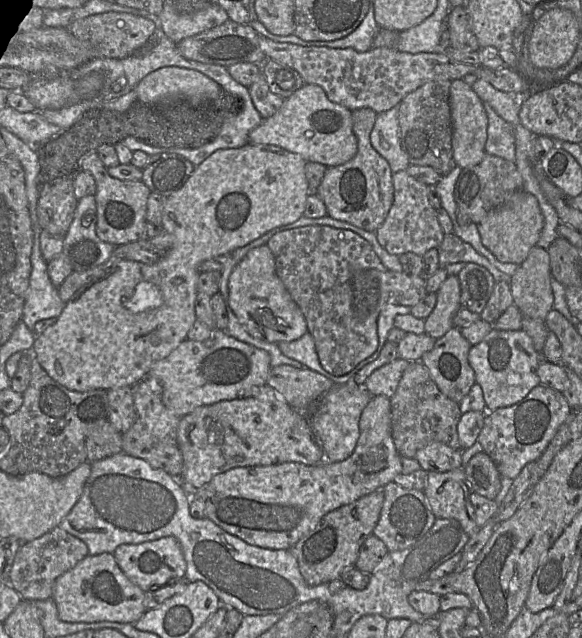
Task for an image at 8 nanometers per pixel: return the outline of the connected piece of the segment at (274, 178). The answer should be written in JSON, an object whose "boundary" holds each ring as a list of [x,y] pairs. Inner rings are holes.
{"boundary":[[[251,144],[219,149],[200,165],[177,191],[166,196],[162,212],[163,230],[172,236],[171,247],[153,264],[126,258],[115,260],[104,273],[80,287],[64,304],[55,323],[36,334],[31,352],[47,374],[69,390],[111,390],[132,387],[143,380],[151,366],[167,357],[187,339],[196,321],[199,265],[229,255],[268,231],[293,223],[303,216],[310,194],[305,175],[306,161],[276,145]]]}

